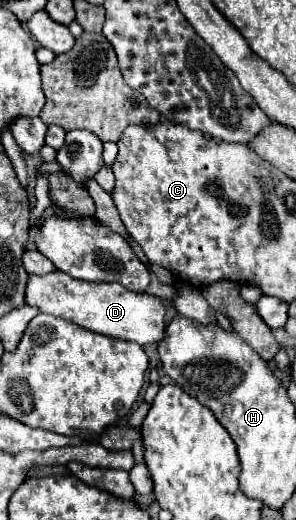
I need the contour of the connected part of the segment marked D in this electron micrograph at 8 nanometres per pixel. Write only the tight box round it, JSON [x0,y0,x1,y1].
[26,271,166,347]

